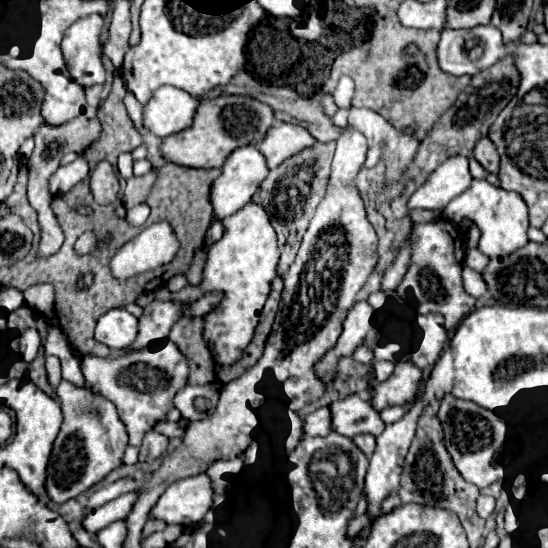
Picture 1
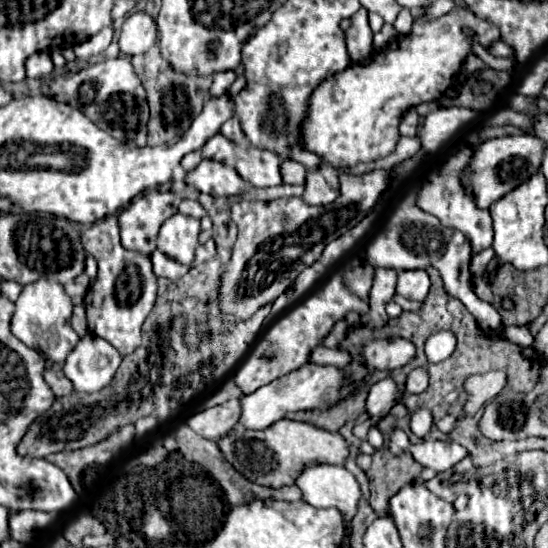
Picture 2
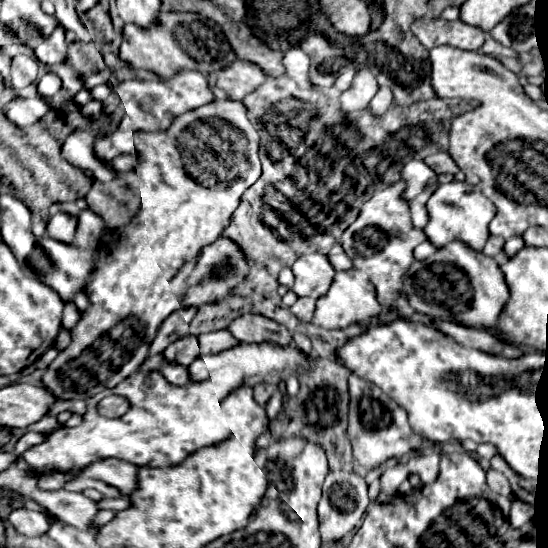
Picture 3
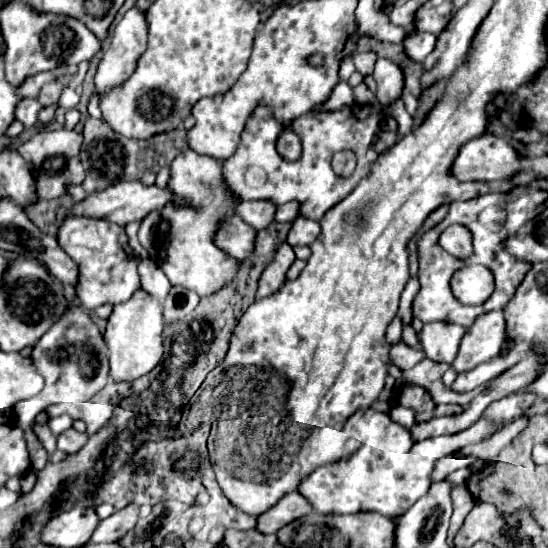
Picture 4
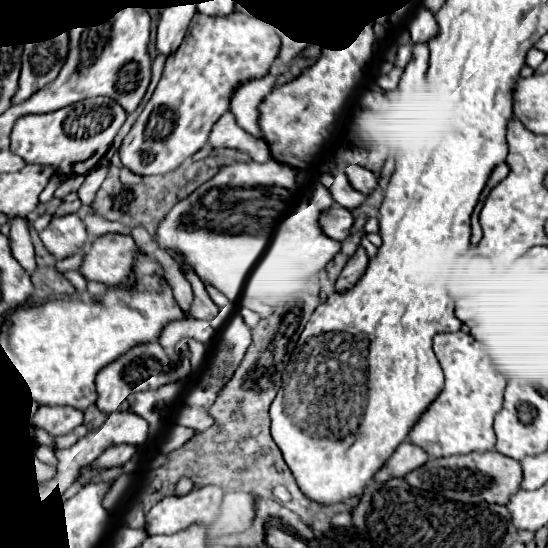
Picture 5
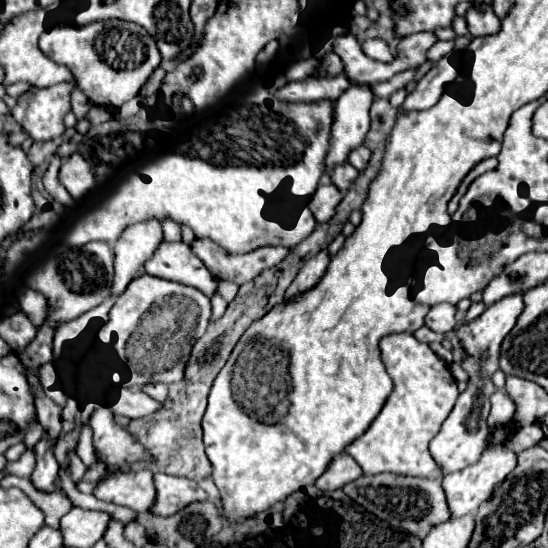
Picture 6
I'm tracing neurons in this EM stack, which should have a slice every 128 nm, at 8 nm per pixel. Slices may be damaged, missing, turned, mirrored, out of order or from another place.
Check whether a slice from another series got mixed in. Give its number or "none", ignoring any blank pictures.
none

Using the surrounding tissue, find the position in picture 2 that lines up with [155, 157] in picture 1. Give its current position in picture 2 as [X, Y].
[333, 442]

